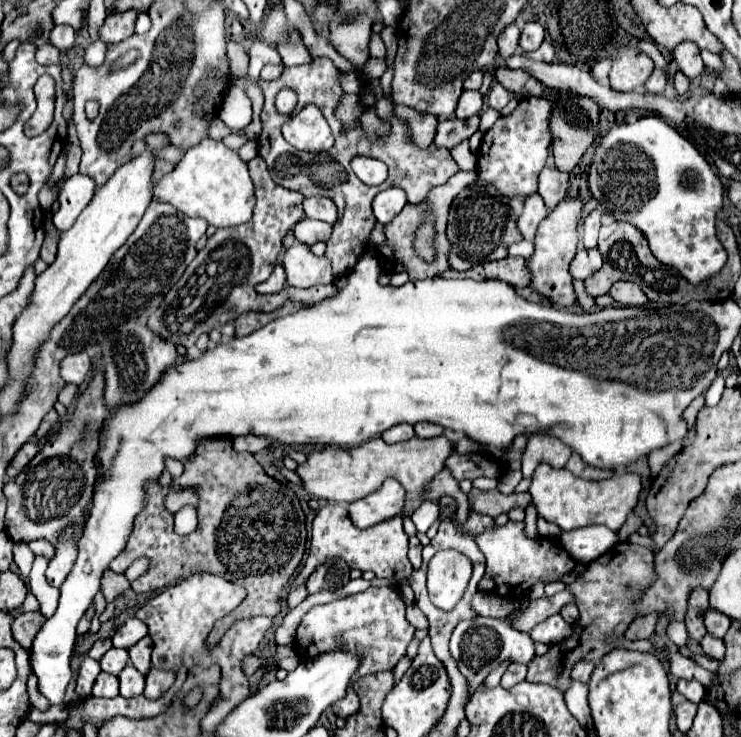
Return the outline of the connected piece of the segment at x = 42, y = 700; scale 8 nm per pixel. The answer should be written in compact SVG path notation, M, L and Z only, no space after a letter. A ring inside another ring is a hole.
M31 672L27 681L27 691L31 706L41 711L46 711L50 707L50 703L42 694L39 693L37 684L37 677L33 672Z

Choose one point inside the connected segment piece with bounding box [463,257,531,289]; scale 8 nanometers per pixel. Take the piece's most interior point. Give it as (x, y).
(514, 270)

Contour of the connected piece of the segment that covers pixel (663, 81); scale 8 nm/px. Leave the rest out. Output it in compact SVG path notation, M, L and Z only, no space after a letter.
M655 69L645 87L649 93L663 93L665 85L667 85L667 73L663 69Z

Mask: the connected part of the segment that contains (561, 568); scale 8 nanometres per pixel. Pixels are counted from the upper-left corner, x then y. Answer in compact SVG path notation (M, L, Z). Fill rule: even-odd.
M509 521L503 527L487 529L485 533L475 537L477 547L487 559L485 579L495 581L495 587L479 587L481 591L499 593L503 597L509 597L511 591L519 591L521 595L521 593L527 593L539 579L543 579L545 583L557 581L561 579L561 575L569 573L575 567L575 561L569 557L569 553L559 543L555 543L553 539L543 539L543 537L529 539L523 527L525 527L523 523Z

